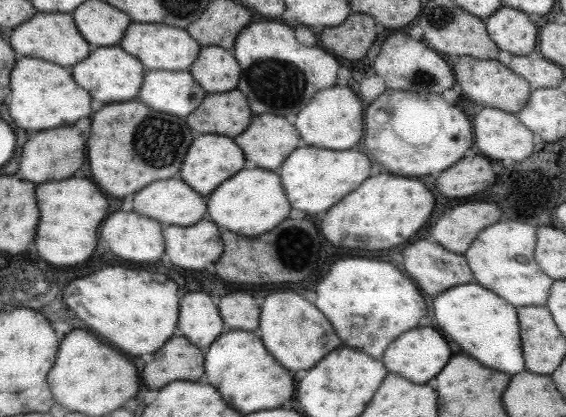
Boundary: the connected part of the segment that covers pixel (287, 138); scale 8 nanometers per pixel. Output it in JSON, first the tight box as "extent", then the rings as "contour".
{"extent":[234,115,300,171],"contour":[[[254,115],[244,133],[234,137],[252,167],[280,171],[282,161],[300,143],[298,133],[286,119],[278,115]]]}

